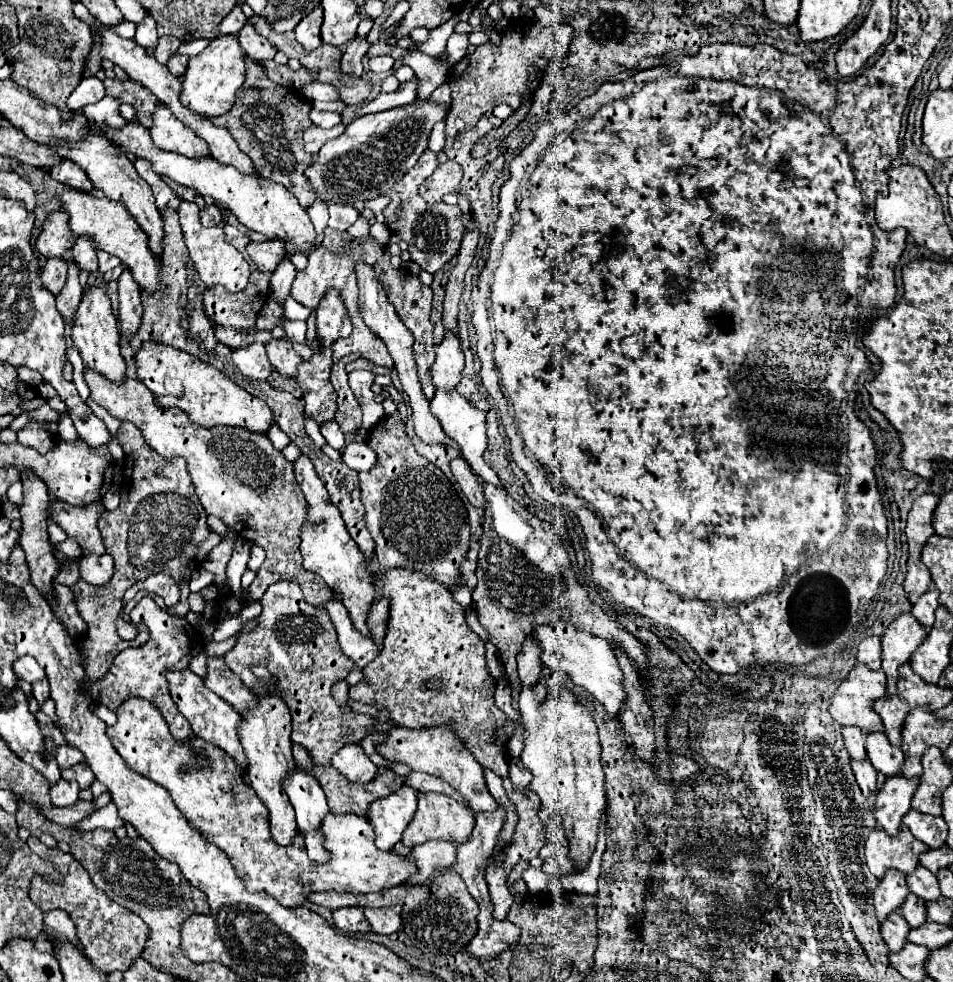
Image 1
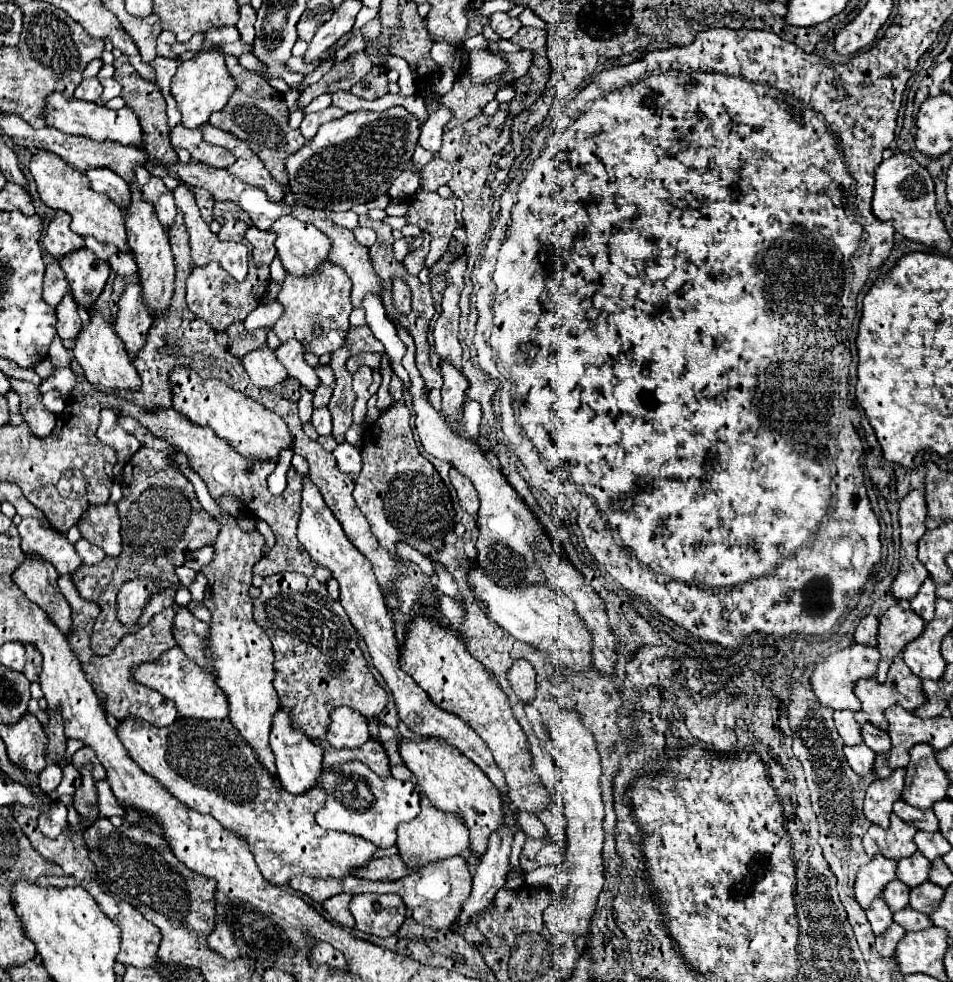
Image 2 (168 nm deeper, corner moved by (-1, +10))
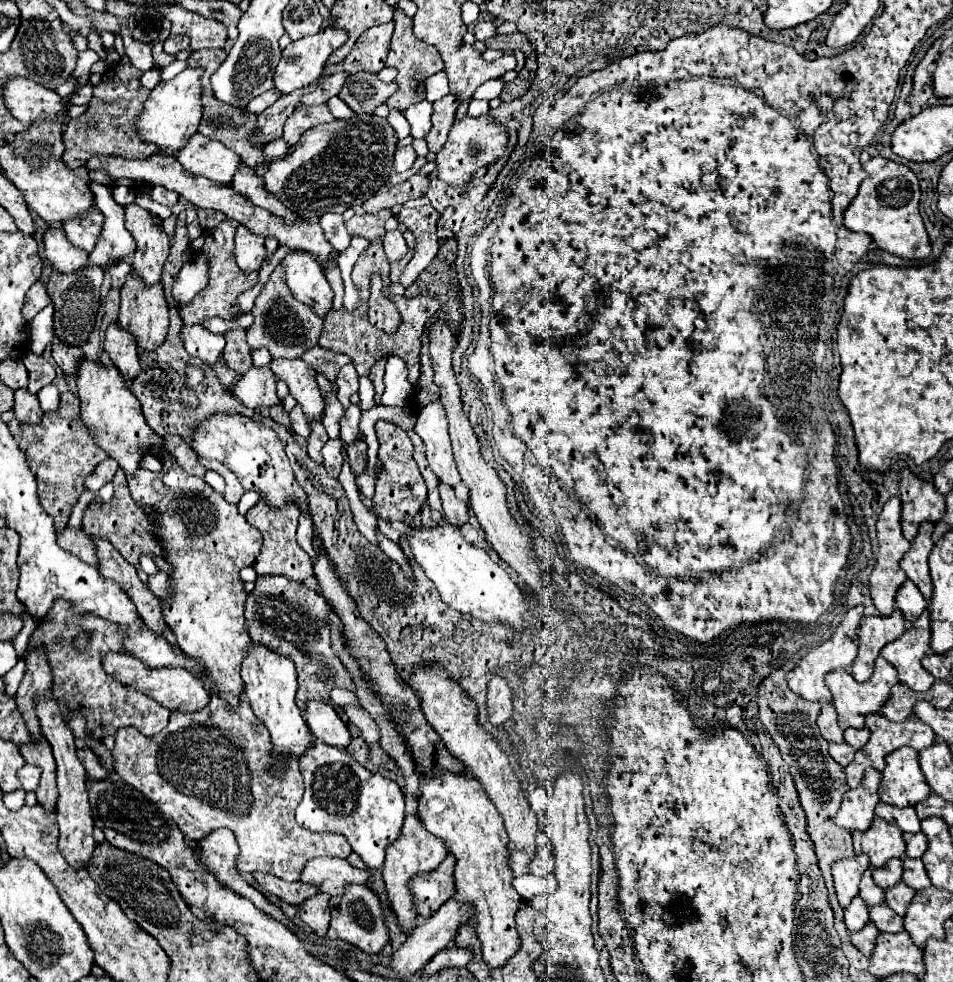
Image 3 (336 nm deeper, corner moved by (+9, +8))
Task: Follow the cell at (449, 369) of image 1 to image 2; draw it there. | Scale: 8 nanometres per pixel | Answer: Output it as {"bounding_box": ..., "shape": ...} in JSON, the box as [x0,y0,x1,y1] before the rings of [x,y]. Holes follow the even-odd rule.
{"bounding_box":[438,360,468,420],"shape":[[[440,360],[438,372],[440,372],[442,380],[444,380],[444,386],[442,386],[442,410],[448,414],[450,420],[456,420],[458,412],[460,412],[460,406],[464,402],[464,392],[468,388],[468,380],[448,360],[446,362]]]}

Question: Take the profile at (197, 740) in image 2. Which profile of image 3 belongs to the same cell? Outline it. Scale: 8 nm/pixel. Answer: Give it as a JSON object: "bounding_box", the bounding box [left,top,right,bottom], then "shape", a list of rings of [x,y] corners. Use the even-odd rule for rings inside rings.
{"bounding_box":[112,688,352,882],"shape":[[[216,688],[210,690],[210,702],[192,714],[172,712],[170,724],[156,736],[146,738],[134,728],[120,728],[116,732],[116,746],[112,750],[116,774],[132,784],[136,790],[144,792],[160,810],[176,820],[180,832],[188,842],[200,842],[216,828],[230,828],[242,848],[242,858],[236,858],[236,868],[240,872],[266,872],[274,874],[286,882],[298,880],[304,864],[318,856],[338,856],[346,858],[352,848],[342,834],[318,834],[296,824],[294,810],[304,794],[302,776],[298,770],[298,760],[288,754],[284,768],[274,768],[272,740],[268,730],[260,720],[256,720],[246,696],[242,694],[236,706],[230,706]]]}

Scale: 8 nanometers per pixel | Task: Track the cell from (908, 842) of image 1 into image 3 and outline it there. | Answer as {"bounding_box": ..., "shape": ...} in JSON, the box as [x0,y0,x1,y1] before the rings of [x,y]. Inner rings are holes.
{"bounding_box":[854,816,906,868],"shape":[[[878,816],[872,820],[872,826],[866,832],[854,832],[854,852],[868,854],[870,866],[880,868],[892,858],[900,858],[906,852],[906,844],[902,840],[902,830],[896,824],[880,820]]]}

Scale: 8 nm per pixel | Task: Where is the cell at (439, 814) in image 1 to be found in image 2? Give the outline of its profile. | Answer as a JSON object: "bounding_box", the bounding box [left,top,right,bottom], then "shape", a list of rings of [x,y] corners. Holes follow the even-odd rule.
{"bounding_box":[396,798,470,866],"shape":[[[422,798],[422,812],[418,814],[418,818],[398,826],[396,846],[408,866],[424,866],[428,862],[466,852],[470,848],[470,830],[458,814],[444,814],[444,810],[438,810],[428,798]]]}

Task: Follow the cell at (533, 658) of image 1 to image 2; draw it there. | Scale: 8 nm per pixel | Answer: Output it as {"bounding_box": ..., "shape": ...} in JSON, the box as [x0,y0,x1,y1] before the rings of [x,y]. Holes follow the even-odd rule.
{"bounding_box":[508,660,536,702],"shape":[[[516,660],[508,670],[512,690],[522,702],[532,702],[536,696],[536,672],[528,660]]]}

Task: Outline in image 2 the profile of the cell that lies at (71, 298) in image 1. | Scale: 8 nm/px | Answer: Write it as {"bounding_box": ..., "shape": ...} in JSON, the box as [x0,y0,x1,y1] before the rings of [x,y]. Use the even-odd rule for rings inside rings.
{"bounding_box":[56,292,82,340],"shape":[[[66,292],[66,296],[56,308],[56,314],[58,314],[58,324],[56,324],[58,336],[62,340],[74,340],[78,336],[78,330],[82,328],[82,320],[78,316],[78,304],[72,292]]]}

